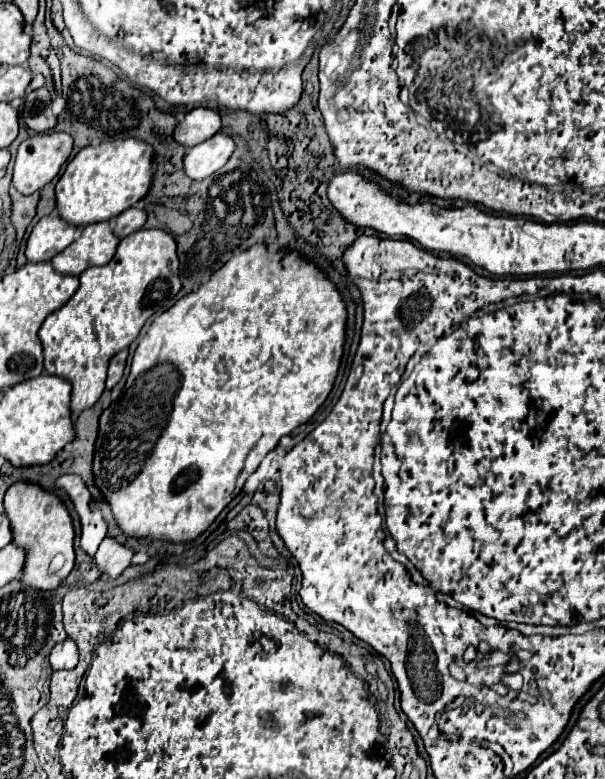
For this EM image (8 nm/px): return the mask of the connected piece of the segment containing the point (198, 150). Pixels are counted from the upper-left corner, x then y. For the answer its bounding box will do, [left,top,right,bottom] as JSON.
[184,132,236,180]

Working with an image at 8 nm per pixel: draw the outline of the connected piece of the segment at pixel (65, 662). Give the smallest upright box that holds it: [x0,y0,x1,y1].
[50,640,78,670]

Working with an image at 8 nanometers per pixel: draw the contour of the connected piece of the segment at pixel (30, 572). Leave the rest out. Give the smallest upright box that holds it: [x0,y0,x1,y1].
[4,482,74,590]

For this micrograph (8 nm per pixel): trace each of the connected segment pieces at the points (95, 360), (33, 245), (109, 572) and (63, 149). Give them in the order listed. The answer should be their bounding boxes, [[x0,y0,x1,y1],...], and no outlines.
[[38,228,182,418],[26,216,78,262],[94,538,134,578],[12,130,72,194]]

